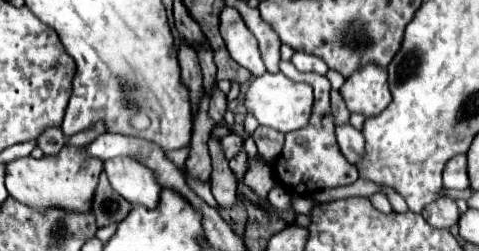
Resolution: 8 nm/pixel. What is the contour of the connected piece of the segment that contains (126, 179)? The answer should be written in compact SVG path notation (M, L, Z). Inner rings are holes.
M127 157L111 159L105 163L105 173L111 187L131 205L143 205L147 209L157 207L161 187L155 175L151 175L151 171L139 161Z

